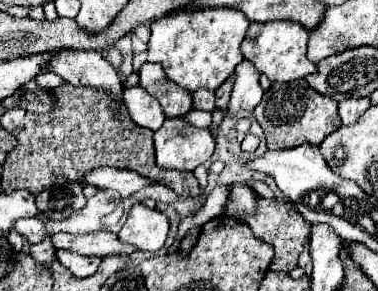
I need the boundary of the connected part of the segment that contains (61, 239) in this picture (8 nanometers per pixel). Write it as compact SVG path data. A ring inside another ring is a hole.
M94 231L86 235L70 235L70 233L54 233L52 235L54 249L66 249L84 257L96 255L96 257L108 257L108 255L122 255L128 257L134 253L130 245L124 245L118 241L114 233L108 231Z

